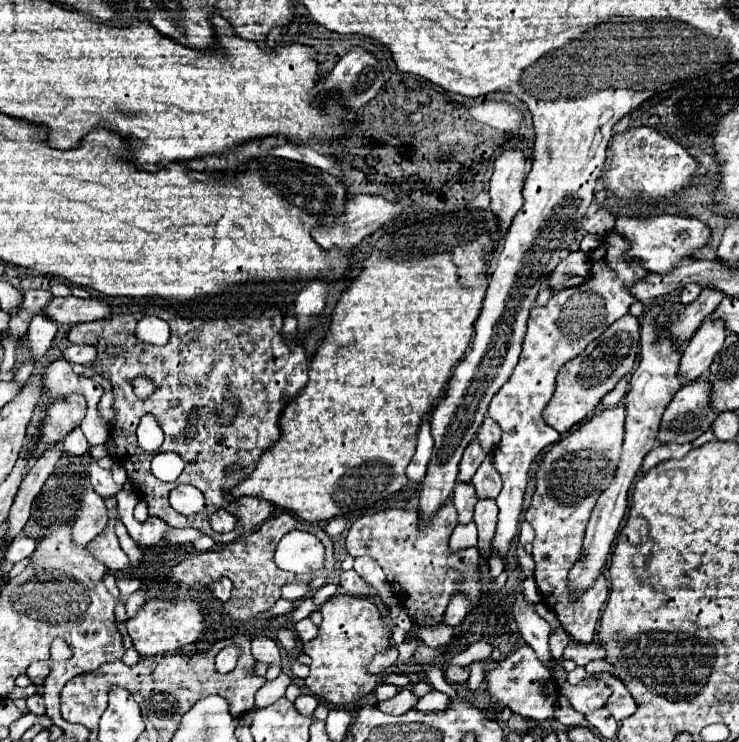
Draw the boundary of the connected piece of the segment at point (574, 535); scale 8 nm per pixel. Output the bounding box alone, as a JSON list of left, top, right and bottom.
[526,405,626,643]

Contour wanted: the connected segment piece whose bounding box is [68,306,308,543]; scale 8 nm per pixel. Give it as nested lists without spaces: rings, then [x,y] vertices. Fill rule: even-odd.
[[[256,307],[254,311],[247,313],[234,312],[232,317],[236,321],[212,319],[212,339],[206,337],[206,341],[204,337],[198,337],[196,329],[182,329],[178,321],[170,323],[170,341],[164,347],[144,343],[142,347],[134,345],[136,321],[132,321],[132,315],[80,323],[74,325],[68,333],[70,343],[88,343],[98,347],[96,369],[112,381],[116,397],[116,421],[110,431],[110,437],[116,443],[116,459],[120,465],[126,467],[130,481],[142,485],[138,495],[148,503],[150,515],[162,517],[172,527],[196,527],[204,535],[210,535],[216,543],[230,543],[244,531],[260,527],[266,519],[272,517],[276,507],[270,501],[250,497],[250,503],[228,503],[226,491],[238,485],[242,477],[248,477],[256,469],[262,451],[270,449],[280,439],[280,415],[284,407],[308,383],[308,359],[304,355],[304,349],[302,345],[288,343],[282,337],[282,315],[277,308]],[[138,375],[148,375],[150,379],[158,381],[158,391],[150,399],[138,399],[134,395],[132,379]],[[194,405],[200,407],[200,423],[196,439],[192,443],[186,443],[182,433],[186,427],[186,417]],[[144,413],[152,413],[164,429],[166,439],[160,451],[174,451],[186,463],[182,475],[174,483],[162,483],[152,477],[150,461],[154,453],[142,451],[136,443],[136,427]],[[230,463],[240,463],[248,471],[240,471],[238,475],[228,477],[224,473],[224,467]],[[182,483],[190,483],[204,493],[206,509],[200,515],[186,517],[172,511],[168,493]],[[220,507],[238,515],[238,527],[242,527],[244,531],[232,531],[226,535],[214,533],[214,529],[210,527],[210,515]]]

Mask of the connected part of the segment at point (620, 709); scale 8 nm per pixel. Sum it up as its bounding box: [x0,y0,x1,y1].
[594,671,636,721]

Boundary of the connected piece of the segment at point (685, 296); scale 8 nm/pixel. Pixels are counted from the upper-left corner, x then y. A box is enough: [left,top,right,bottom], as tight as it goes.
[680,283,702,305]

